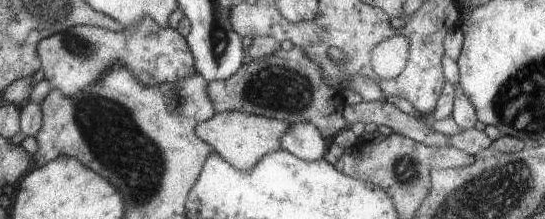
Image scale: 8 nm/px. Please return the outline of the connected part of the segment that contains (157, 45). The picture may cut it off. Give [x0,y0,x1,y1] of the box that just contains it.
[36,17,196,97]

